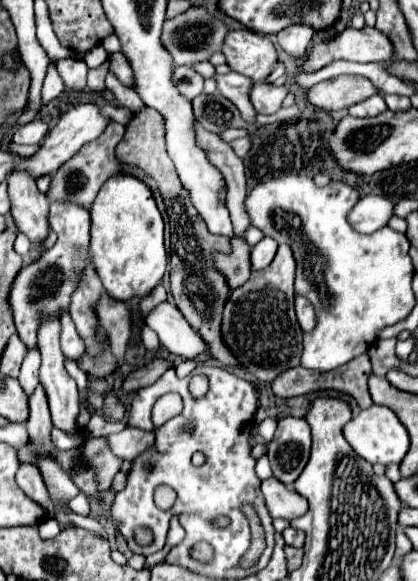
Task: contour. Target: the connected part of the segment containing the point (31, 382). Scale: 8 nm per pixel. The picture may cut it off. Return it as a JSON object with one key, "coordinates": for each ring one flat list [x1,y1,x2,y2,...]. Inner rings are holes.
{"coordinates":[[29,351,25,361,23,361,23,367,21,367,21,373,19,373,19,383,25,391,25,395,33,395,35,387,39,385,39,367,41,367,41,355,39,351]]}

